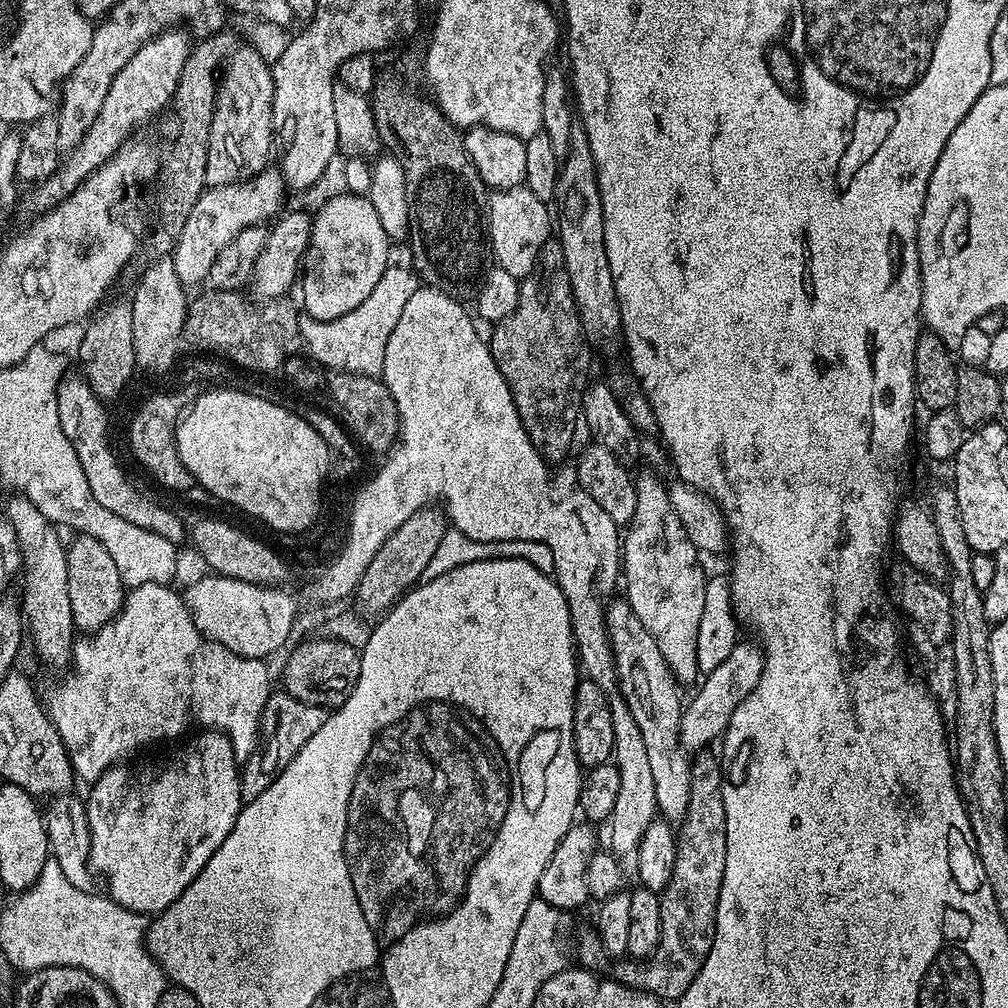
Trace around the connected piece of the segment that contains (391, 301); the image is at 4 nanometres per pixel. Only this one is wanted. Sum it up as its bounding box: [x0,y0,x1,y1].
[300,266,418,377]

